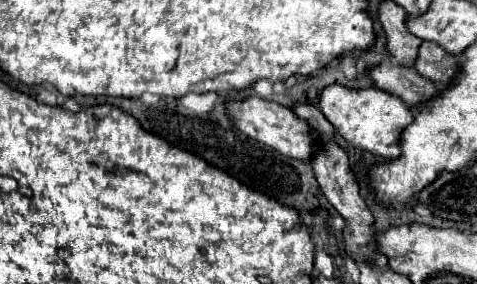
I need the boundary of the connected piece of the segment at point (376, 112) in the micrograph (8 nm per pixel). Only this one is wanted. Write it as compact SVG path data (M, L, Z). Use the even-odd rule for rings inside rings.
M337 83L329 85L329 87L325 87L325 91L321 95L319 107L321 107L321 113L335 127L335 131L347 143L351 143L367 153L385 157L385 159L397 159L401 155L399 137L405 131L405 127L409 127L413 123L413 113L409 111L409 107L399 97L385 93L377 87L353 91L343 85L337 85Z

